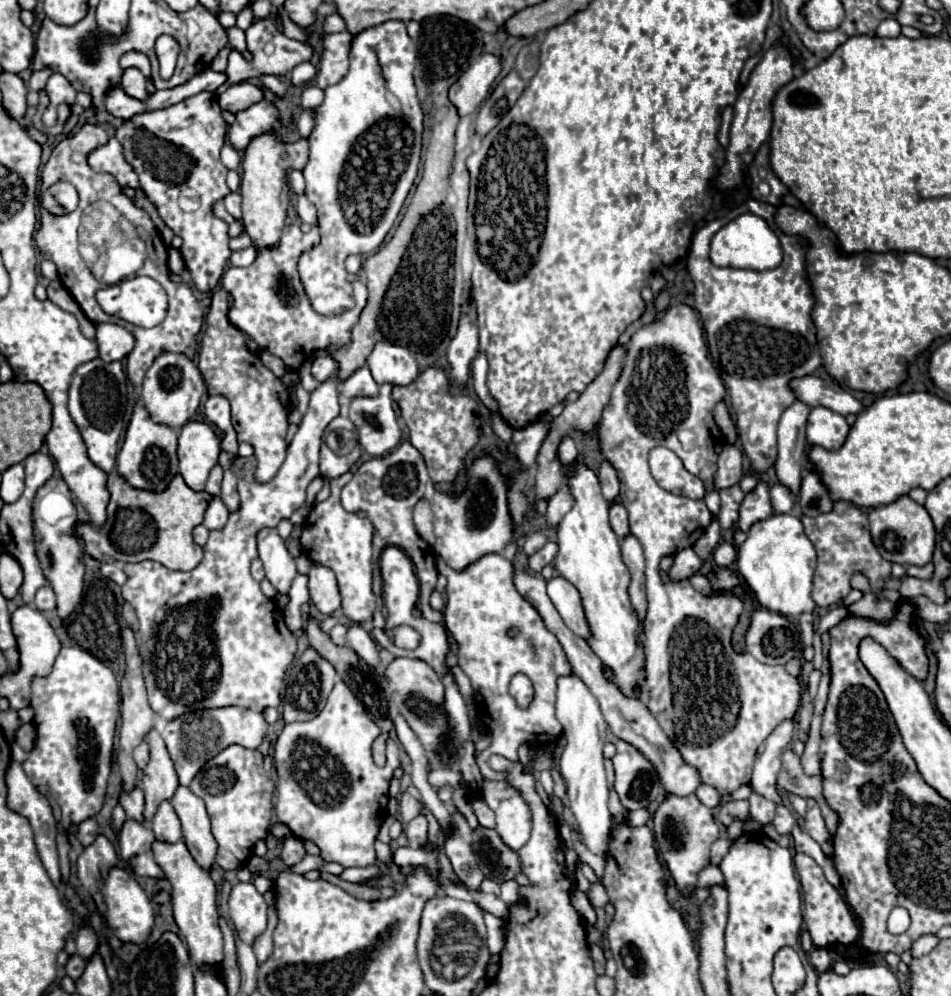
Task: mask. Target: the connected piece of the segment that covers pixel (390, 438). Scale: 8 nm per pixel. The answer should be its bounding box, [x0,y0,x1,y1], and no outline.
[349,383,401,457]

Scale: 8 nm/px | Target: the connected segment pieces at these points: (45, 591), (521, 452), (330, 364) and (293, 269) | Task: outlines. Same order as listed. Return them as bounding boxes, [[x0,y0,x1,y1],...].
[[35,585,55,611],[509,421,551,467],[311,357,335,381],[221,225,367,369]]

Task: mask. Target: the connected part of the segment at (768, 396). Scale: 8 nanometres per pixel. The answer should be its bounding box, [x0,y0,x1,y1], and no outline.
[687,199,821,473]

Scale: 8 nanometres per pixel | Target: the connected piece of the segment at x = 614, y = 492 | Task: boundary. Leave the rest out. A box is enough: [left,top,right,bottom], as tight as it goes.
[597,461,619,501]

